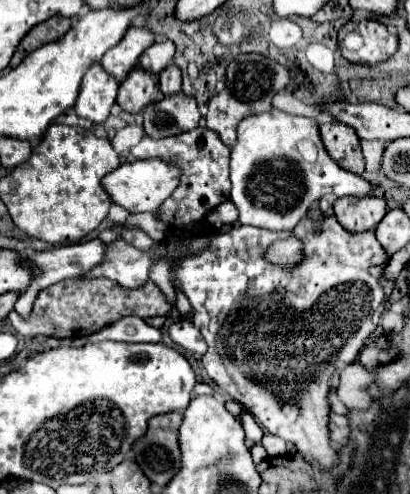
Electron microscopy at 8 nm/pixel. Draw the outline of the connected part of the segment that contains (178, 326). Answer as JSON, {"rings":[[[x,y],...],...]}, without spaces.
{"rings":[[[175,321],[169,327],[169,335],[185,351],[191,351],[195,355],[205,355],[205,351],[207,351],[207,343],[199,335],[197,327],[193,323],[189,323],[189,321]]]}

